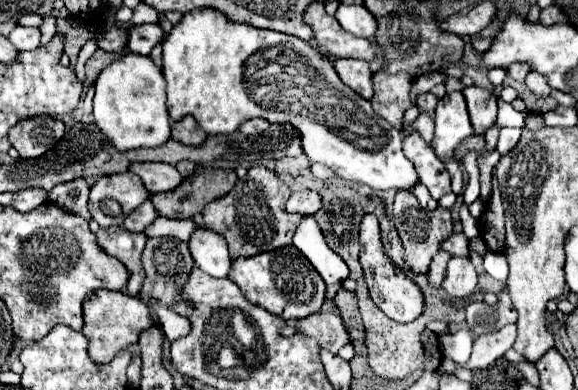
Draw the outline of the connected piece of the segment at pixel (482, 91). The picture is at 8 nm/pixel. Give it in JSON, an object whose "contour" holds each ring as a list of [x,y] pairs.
{"contour":[[[466,86],[462,94],[468,104],[474,132],[482,134],[496,120],[496,96],[488,88],[480,88],[480,86]]]}

